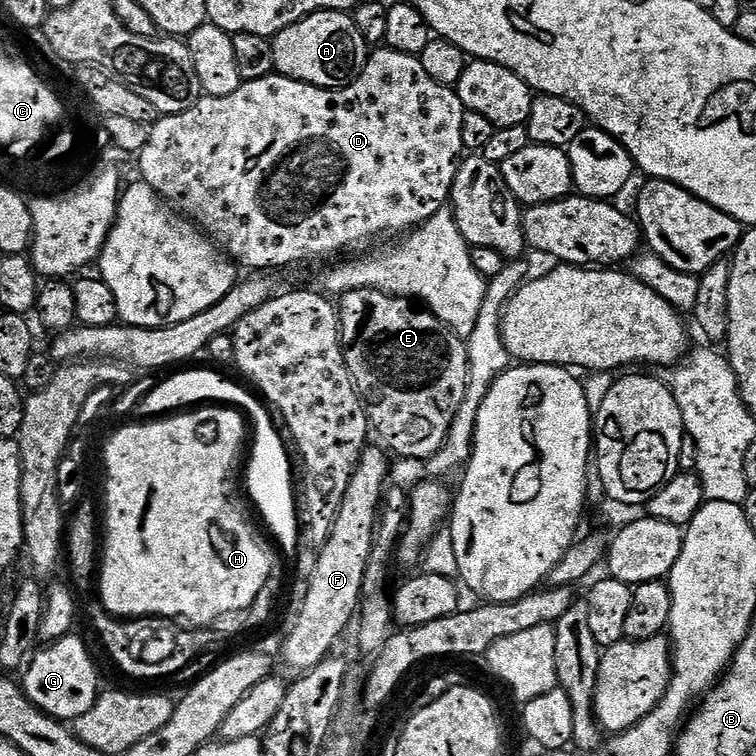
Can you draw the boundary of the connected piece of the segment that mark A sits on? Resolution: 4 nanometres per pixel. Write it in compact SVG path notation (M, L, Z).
M315 12L294 22L294 26L286 26L286 30L271 37L271 41L274 66L279 75L319 88L343 88L352 83L370 55L368 41L347 12Z

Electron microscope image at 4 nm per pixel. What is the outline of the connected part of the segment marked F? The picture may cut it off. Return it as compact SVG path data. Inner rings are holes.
M365 447L360 455L332 532L316 557L314 578L310 578L310 594L306 594L298 626L291 628L284 640L284 660L290 667L297 668L300 674L328 659L335 649L332 647L336 639L347 630L351 620L353 623L360 607L366 566L376 541L376 525L380 522L380 506L384 503L384 494L390 484L389 453L383 447L372 447Z

